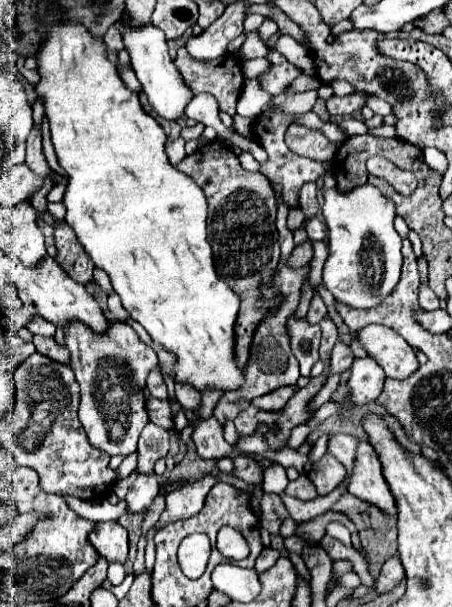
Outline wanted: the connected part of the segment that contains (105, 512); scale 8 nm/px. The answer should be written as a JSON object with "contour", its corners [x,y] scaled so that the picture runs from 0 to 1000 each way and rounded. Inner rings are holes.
{"contour":[[[146,819],[150,832],[186,855],[204,855],[204,858],[243,858],[243,855],[261,855],[265,848],[279,845],[279,829],[265,825],[261,832],[243,832],[235,822],[208,822],[208,825],[181,825],[181,822],[164,822],[164,819]]]}

